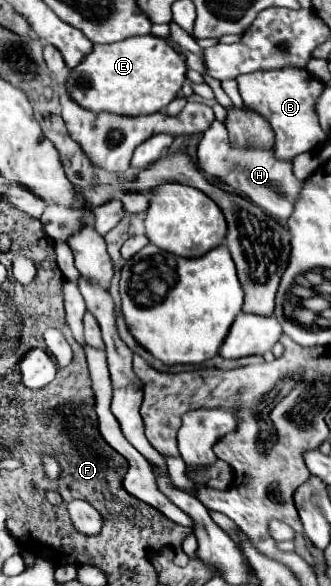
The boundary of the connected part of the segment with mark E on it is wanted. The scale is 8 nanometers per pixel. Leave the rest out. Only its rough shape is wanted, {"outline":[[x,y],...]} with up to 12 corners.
{"outline":[[137,35],[71,69],[91,111],[163,111],[187,79],[171,39]]}

